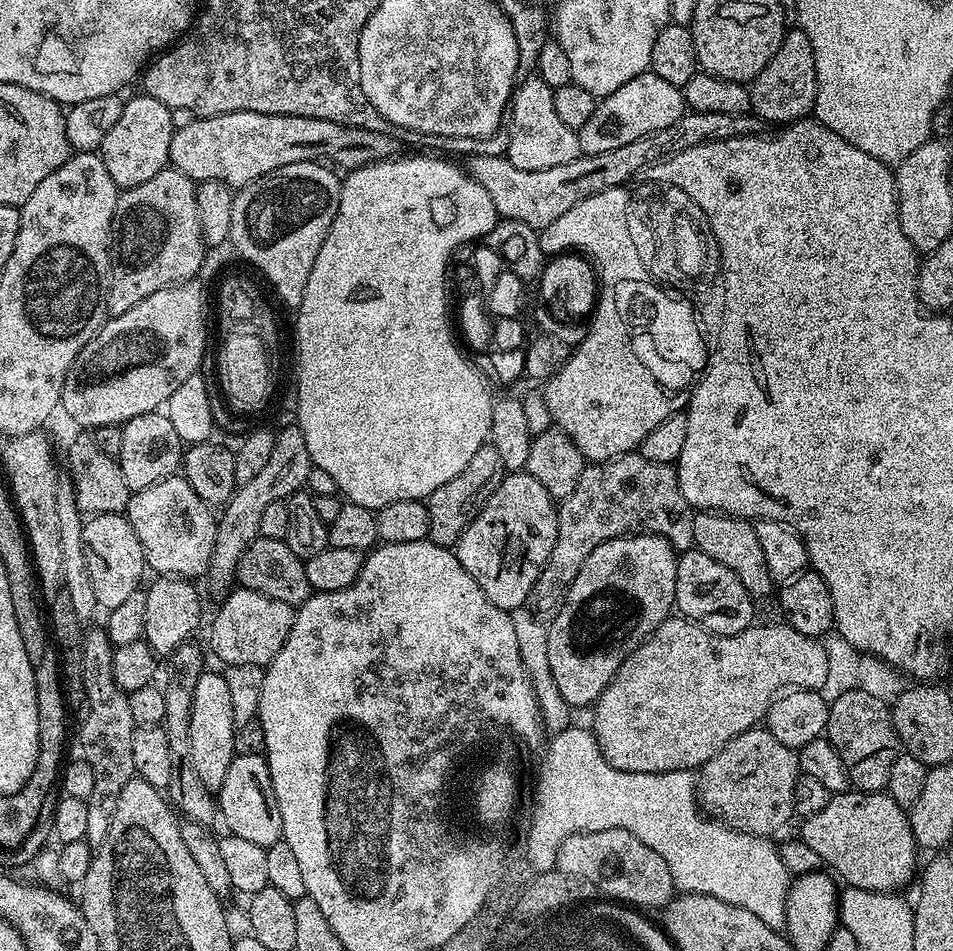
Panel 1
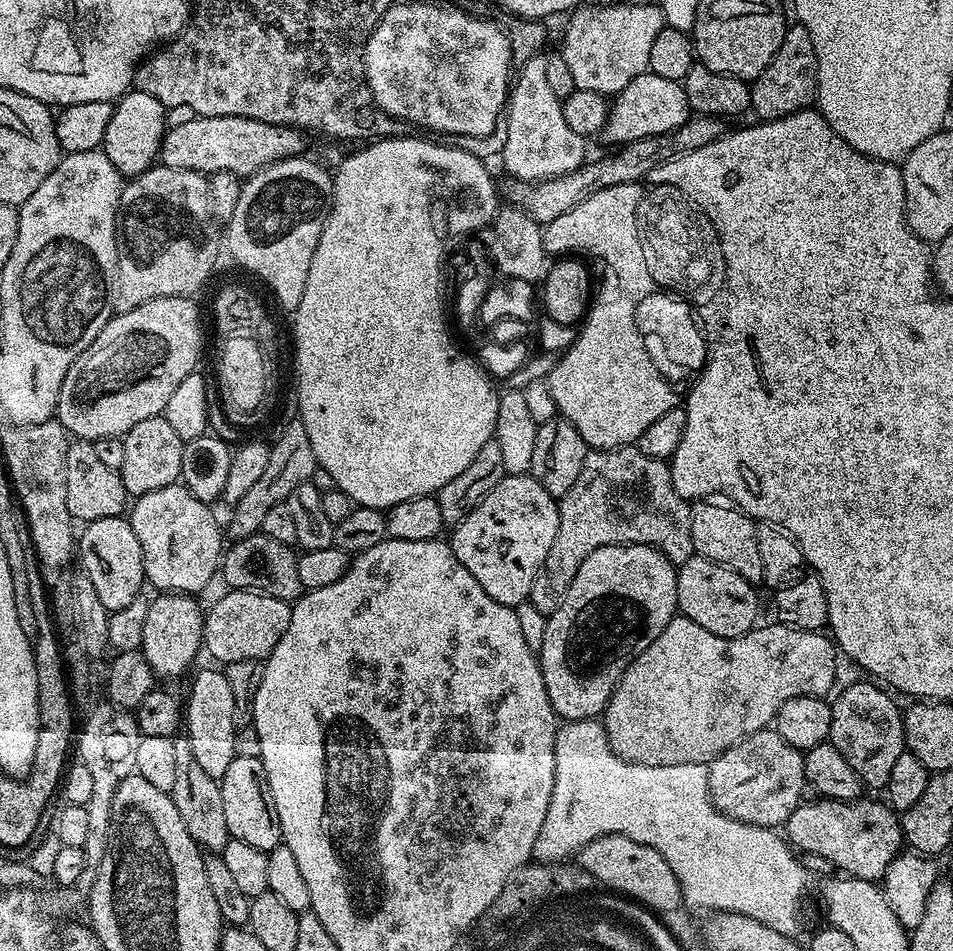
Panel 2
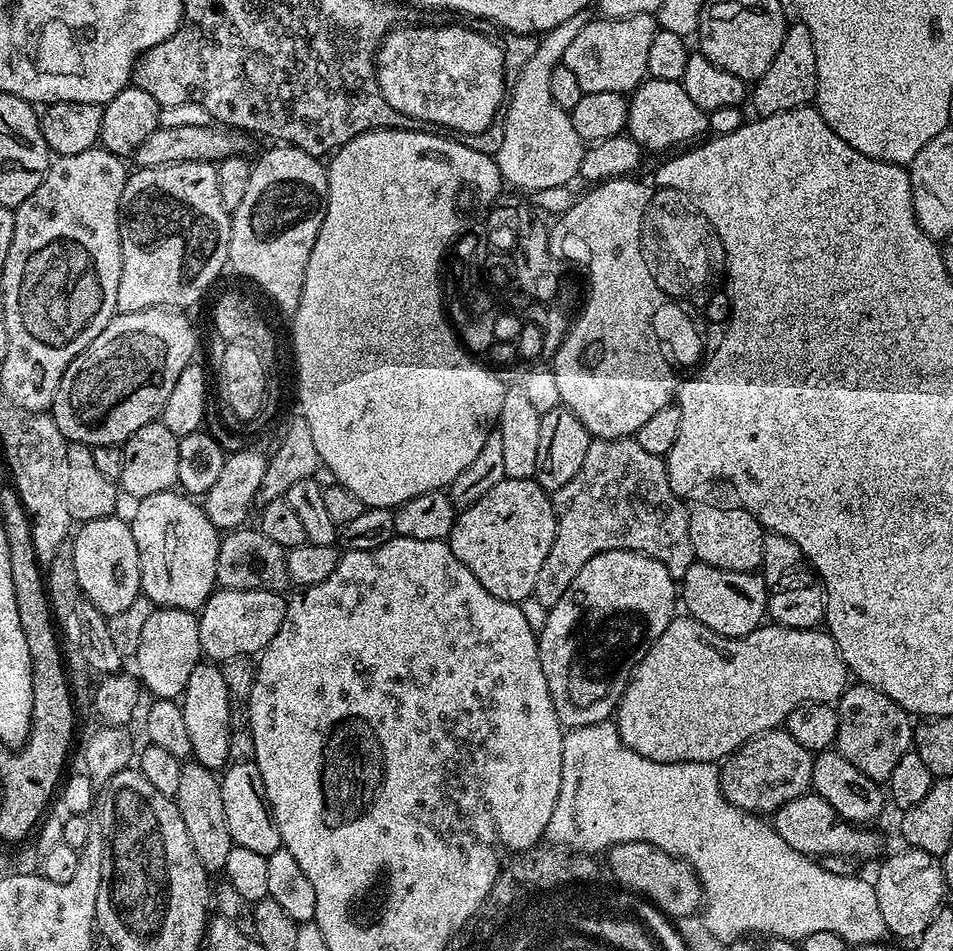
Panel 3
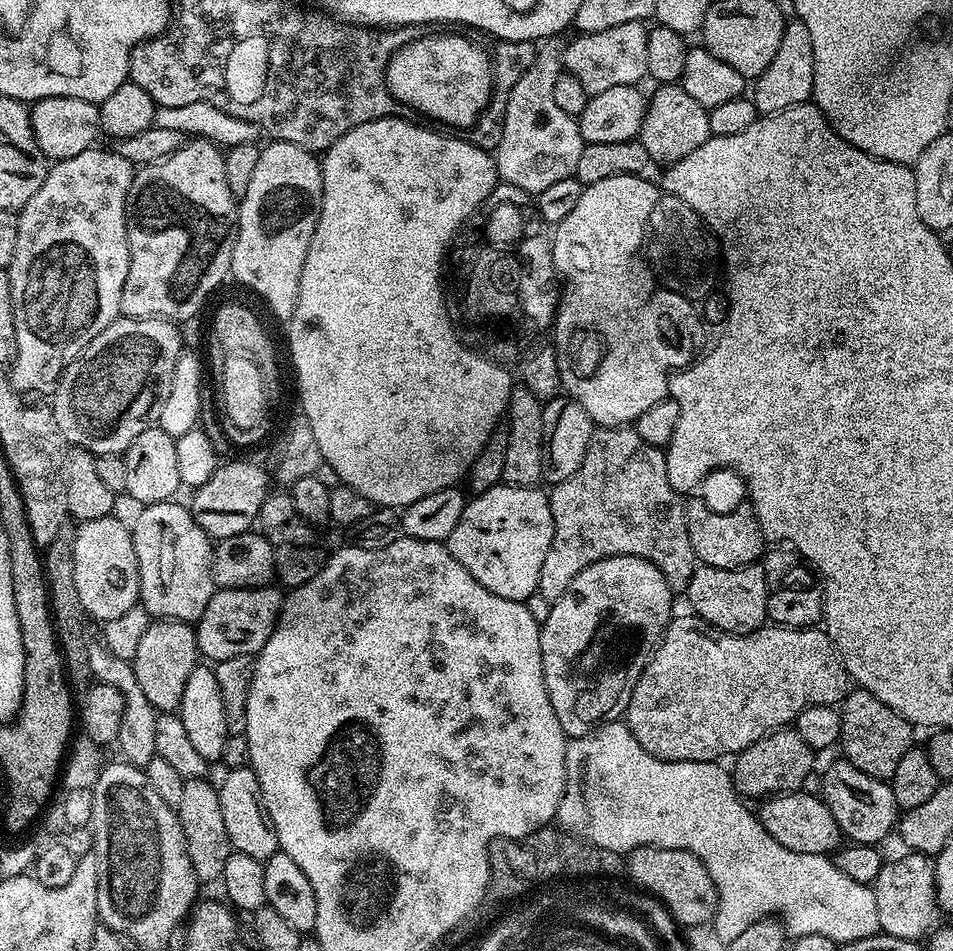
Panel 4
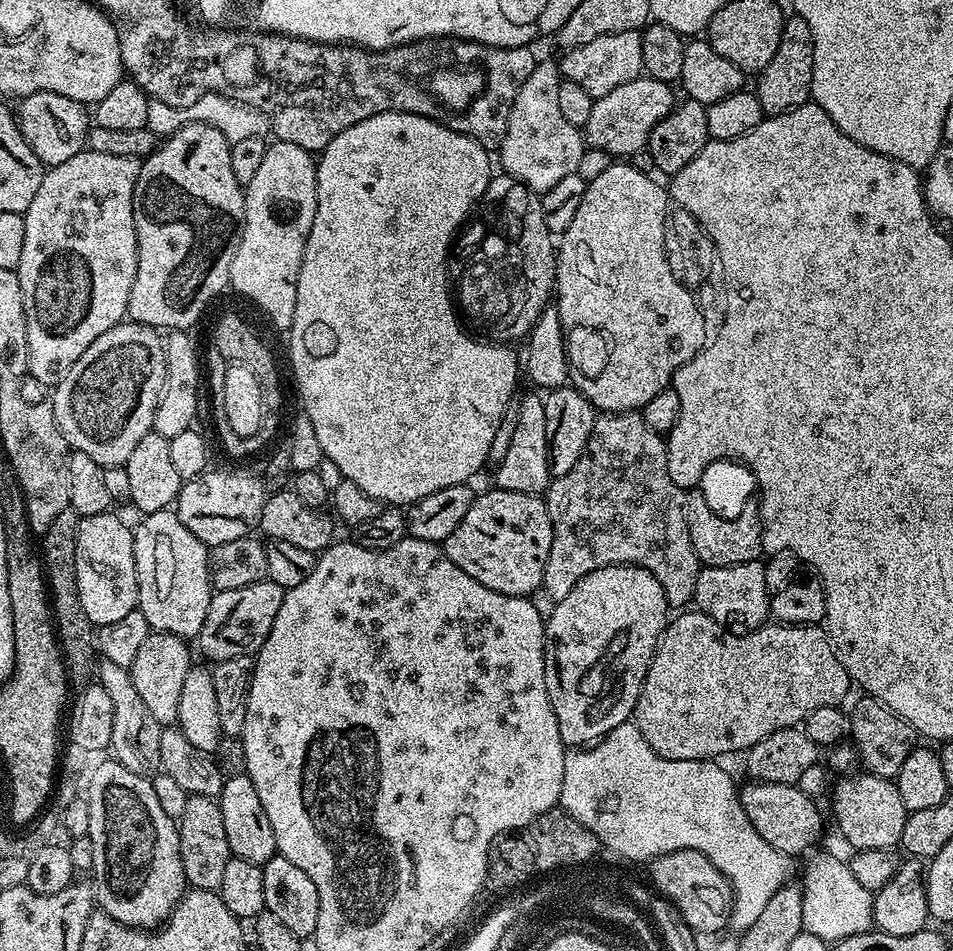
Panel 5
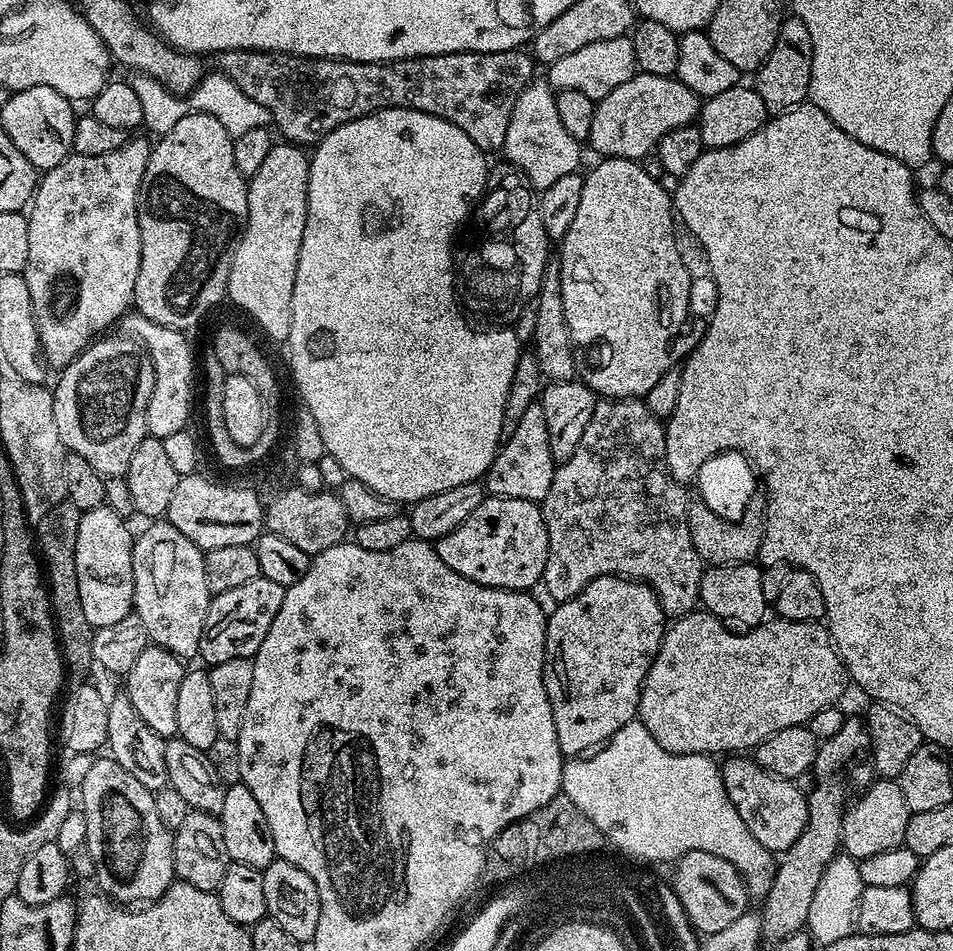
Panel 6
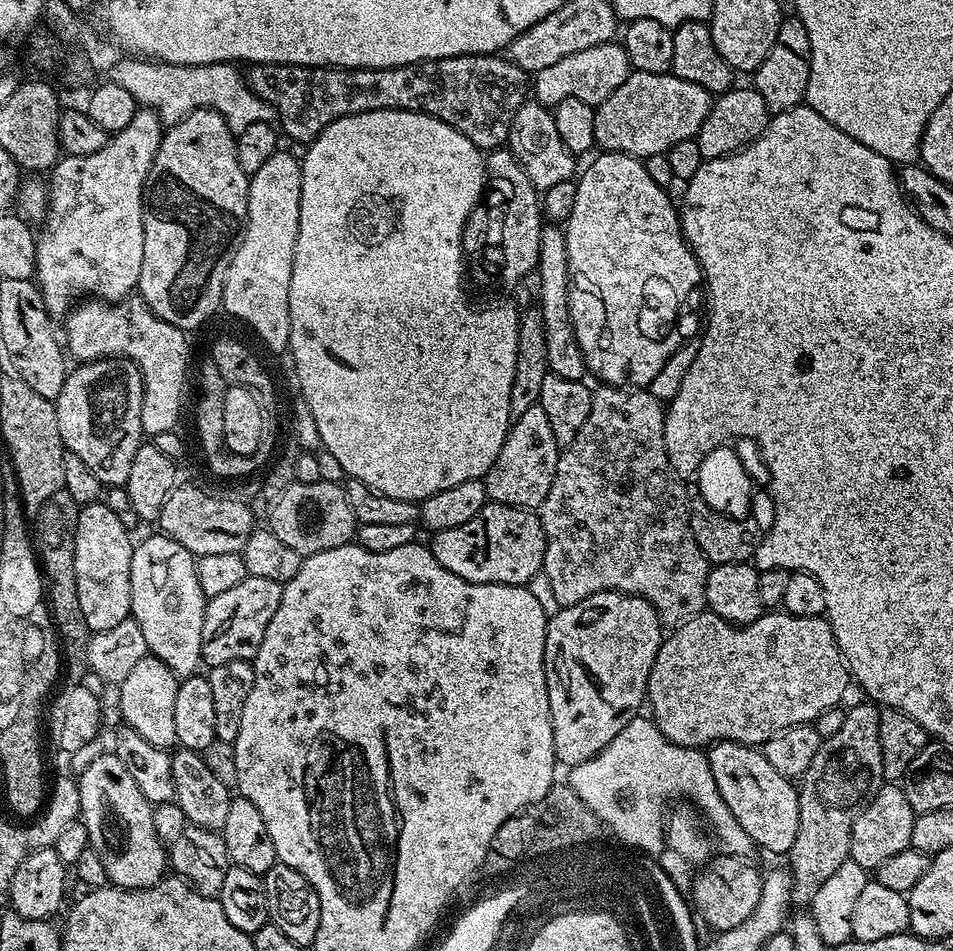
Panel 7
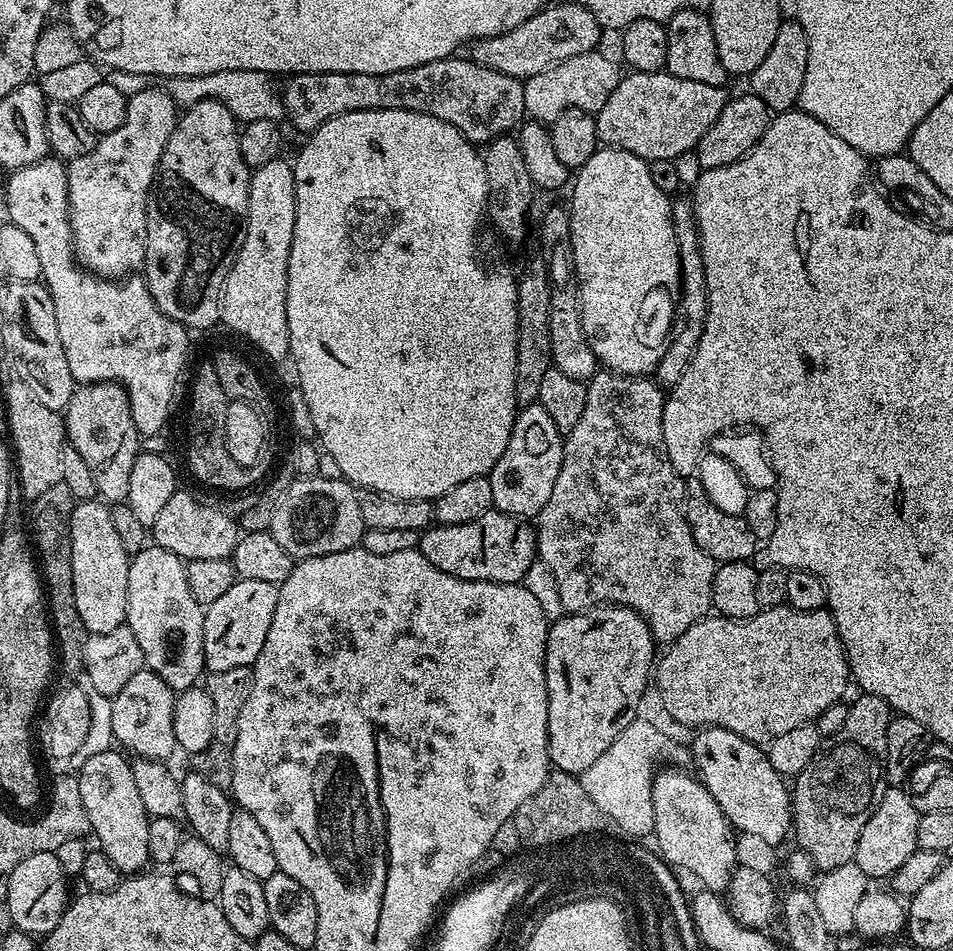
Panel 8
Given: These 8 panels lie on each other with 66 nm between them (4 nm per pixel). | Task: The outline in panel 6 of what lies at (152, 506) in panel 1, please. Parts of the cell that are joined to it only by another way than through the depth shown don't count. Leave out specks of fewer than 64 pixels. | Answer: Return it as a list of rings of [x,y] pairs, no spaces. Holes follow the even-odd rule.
[[[152,522],[132,545],[134,566],[134,615],[142,618],[149,641],[181,658],[195,657],[200,651],[202,630],[213,598],[206,586],[205,549],[198,547],[182,530],[167,522]]]

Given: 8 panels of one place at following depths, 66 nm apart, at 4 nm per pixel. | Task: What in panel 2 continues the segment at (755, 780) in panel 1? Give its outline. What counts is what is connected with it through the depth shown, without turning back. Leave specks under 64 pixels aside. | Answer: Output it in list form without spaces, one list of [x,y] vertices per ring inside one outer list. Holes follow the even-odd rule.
[[[774,730],[755,732],[707,765],[708,789],[714,806],[723,814],[750,826],[779,829],[805,799],[804,752],[790,746]]]

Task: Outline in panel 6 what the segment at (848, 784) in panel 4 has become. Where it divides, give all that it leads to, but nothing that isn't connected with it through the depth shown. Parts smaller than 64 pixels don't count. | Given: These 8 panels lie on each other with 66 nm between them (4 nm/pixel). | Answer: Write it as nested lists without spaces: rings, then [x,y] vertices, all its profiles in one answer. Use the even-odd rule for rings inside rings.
[[[892,778],[877,779],[849,803],[844,813],[844,829],[840,835],[843,851],[859,862],[870,858],[870,854],[882,854],[882,850],[901,847],[909,815],[899,783]]]

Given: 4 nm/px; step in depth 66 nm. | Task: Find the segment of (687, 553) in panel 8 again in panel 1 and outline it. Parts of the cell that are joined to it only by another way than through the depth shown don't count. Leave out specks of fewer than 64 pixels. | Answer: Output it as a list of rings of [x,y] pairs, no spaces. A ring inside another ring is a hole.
[[[636,450],[627,452],[625,456],[615,456],[614,459],[603,462],[592,462],[584,467],[582,478],[578,478],[578,486],[574,486],[574,491],[564,500],[559,501],[556,517],[558,518],[556,545],[534,582],[526,605],[539,620],[545,622],[551,622],[558,614],[558,610],[562,610],[562,602],[574,578],[578,578],[578,570],[582,570],[582,562],[590,558],[590,550],[594,550],[594,546],[602,546],[602,542],[619,536],[635,534],[666,538],[666,542],[670,542],[677,553],[689,551],[693,547],[694,509],[686,502],[686,498],[682,498],[675,467],[662,462],[650,462],[650,458],[642,458]]]

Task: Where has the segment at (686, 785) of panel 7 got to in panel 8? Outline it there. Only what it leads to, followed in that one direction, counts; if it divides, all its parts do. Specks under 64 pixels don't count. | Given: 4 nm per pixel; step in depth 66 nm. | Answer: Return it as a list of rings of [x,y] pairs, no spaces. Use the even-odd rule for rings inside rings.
[[[637,718],[610,742],[608,749],[582,774],[586,794],[594,798],[594,806],[602,810],[609,819],[624,830],[635,832],[640,838],[647,837],[654,826],[654,806],[652,805],[652,778],[655,760],[673,760],[673,765],[684,766],[690,760],[687,747],[675,744],[660,728],[655,728],[648,720]]]

